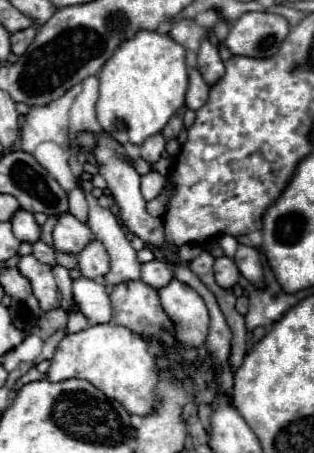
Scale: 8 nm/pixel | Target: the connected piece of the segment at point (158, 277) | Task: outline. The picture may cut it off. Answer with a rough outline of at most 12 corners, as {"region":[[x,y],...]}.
{"region":[[142,264],[142,280],[160,288],[172,280],[168,264]]}

